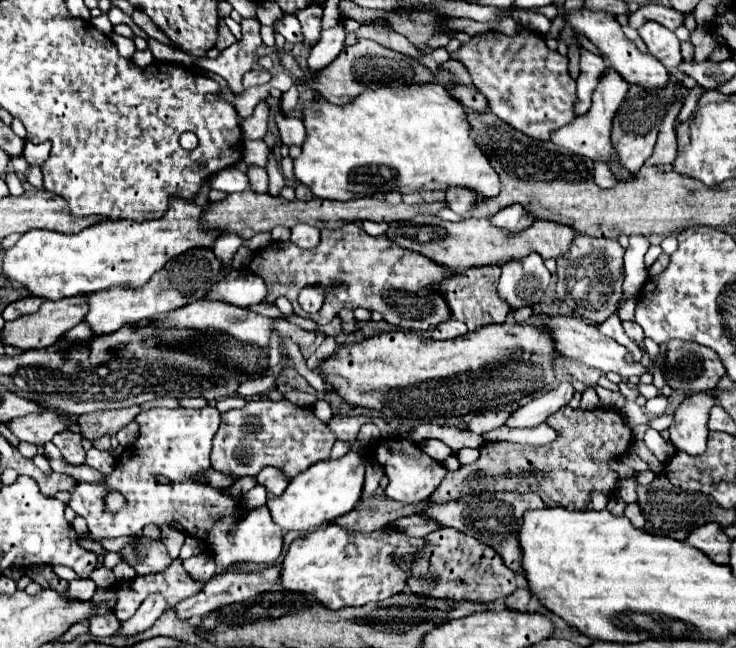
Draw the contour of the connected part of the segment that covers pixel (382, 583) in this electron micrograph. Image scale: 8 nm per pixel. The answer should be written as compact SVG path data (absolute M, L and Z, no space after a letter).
M328 525L328 527L324 527L324 529L318 529L318 531L314 531L314 533L308 533L306 537L300 537L300 539L292 541L292 545L290 545L290 549L288 549L288 553L286 553L284 561L282 561L282 579L280 579L280 581L282 581L282 585L284 585L284 589L286 589L286 591L310 593L310 595L314 595L314 597L316 597L316 601L318 601L322 607L328 607L328 609L362 607L362 605L366 605L366 603L370 603L370 601L382 601L382 599L388 599L388 597L392 597L392 595L398 595L398 593L402 591L402 587L404 587L406 579L408 579L410 575L408 575L406 571L402 571L394 561L390 561L390 557L392 557L392 555L400 555L400 557L414 555L420 551L423 546L424 539L410 537L408 535L404 535L404 533L398 533L398 531L390 531L390 533L386 533L384 529L378 529L378 531L372 531L372 533L352 533L352 531L346 531L346 529L338 527L338 525Z

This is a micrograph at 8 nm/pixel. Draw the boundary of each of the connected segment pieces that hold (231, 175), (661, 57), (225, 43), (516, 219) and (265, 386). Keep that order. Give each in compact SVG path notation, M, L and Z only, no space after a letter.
M236 167L220 171L218 175L212 177L210 183L212 183L212 189L220 189L220 191L226 191L226 193L236 193L236 191L248 189L248 177L246 177L246 173L242 173Z
M654 21L644 23L638 29L638 35L644 39L644 43L648 45L648 51L664 65L664 67L678 67L678 63L682 61L680 55L680 41L678 37L666 29L664 25L658 25Z
M219 23L218 30L218 40L216 43L216 48L219 51L222 51L232 45L236 41L234 35L230 32L228 27L223 23Z
M510 205L502 211L498 211L496 215L492 215L490 223L498 225L500 229L506 229L508 233L518 233L532 225L532 217L524 213L522 205Z
M260 377L260 379L248 379L238 387L238 395L244 399L250 399L254 395L264 395L272 389L276 383L276 377Z

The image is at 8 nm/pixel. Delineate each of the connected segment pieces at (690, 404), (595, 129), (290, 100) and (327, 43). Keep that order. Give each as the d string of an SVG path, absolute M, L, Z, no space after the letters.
M692 393L680 403L670 425L670 441L676 449L690 455L702 455L706 451L706 421L714 405L716 401L712 393Z
M608 67L606 73L602 73L602 81L598 83L598 89L594 89L592 109L590 109L586 115L576 117L570 125L564 125L562 129L556 129L556 131L550 135L550 141L552 141L554 145L558 145L558 147L570 149L570 151L574 151L574 153L578 153L578 155L584 155L584 157L590 157L592 161L606 161L606 163L612 165L612 169L616 171L616 175L620 175L622 181L630 179L630 173L628 173L622 165L610 161L610 155L612 155L612 151L614 151L612 141L610 141L612 119L614 119L614 115L616 115L616 111L618 111L618 107L620 107L620 103L622 103L622 99L624 99L624 95L626 95L628 87L630 87L630 85L628 85L622 77L618 77L618 71Z
M292 85L288 91L283 93L280 106L280 112L283 115L289 115L298 103L299 95L296 85Z
M336 25L332 29L322 31L318 45L312 47L310 57L308 57L310 69L312 71L320 71L328 63L332 63L338 57L340 49L344 47L344 37L346 37L346 31L344 31L342 25Z

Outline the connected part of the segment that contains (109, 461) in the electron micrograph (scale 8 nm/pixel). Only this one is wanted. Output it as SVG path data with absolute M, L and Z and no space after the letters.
M90 447L86 451L86 465L94 467L102 475L110 475L112 469L114 469L114 457L110 453L106 453L106 451L100 451L96 447Z

